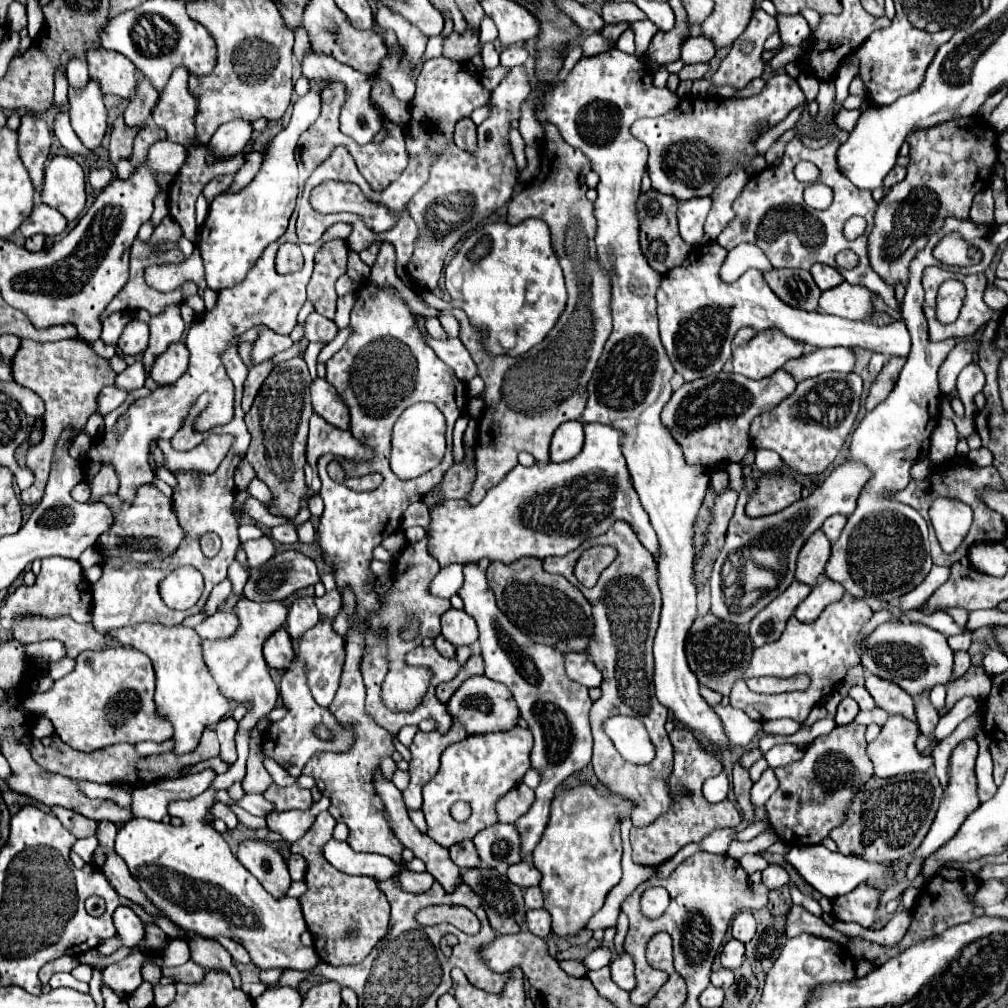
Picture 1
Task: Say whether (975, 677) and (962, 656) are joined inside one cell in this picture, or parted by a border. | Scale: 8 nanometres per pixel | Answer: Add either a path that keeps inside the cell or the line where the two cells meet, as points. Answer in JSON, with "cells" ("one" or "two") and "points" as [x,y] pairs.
{"cells":"two","points":[[954,679],[962,677],[969,670],[969,667],[972,666]]}

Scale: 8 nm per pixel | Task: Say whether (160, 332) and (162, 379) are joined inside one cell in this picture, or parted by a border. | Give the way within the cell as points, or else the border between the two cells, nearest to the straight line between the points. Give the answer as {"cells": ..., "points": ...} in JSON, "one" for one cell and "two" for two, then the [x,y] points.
{"cells":"two","points":[[148,375],[150,366],[153,365],[155,359],[161,353],[164,353],[169,348],[169,345],[181,340]]}

